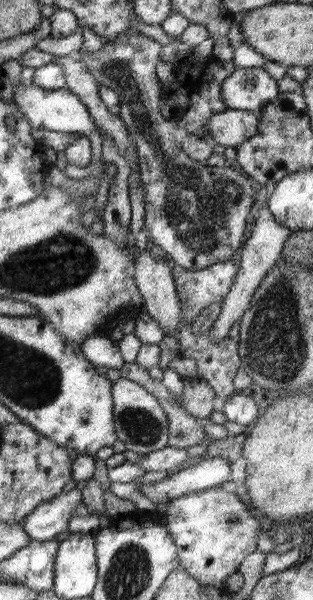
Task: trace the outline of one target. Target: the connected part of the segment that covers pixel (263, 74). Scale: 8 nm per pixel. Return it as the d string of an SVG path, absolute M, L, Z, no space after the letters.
M263 67L236 68L222 83L222 100L227 109L262 110L278 94L277 81Z

